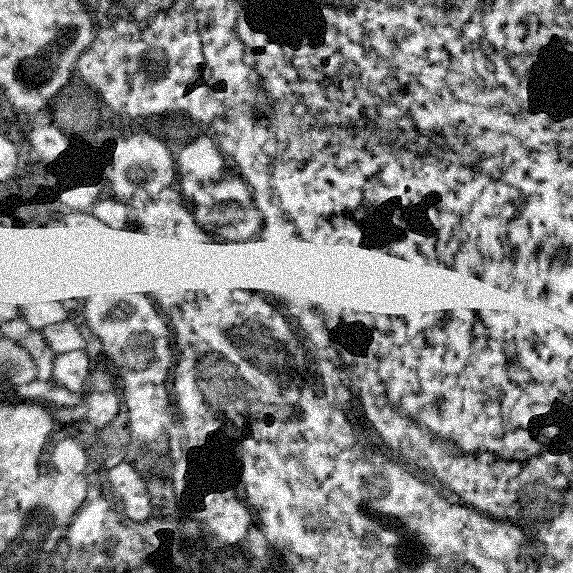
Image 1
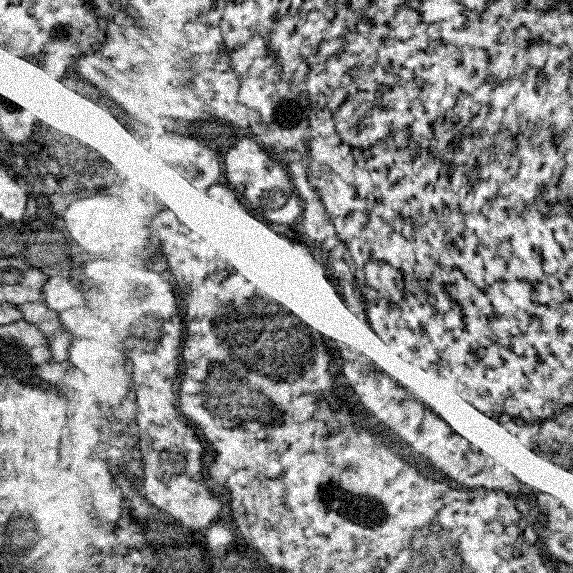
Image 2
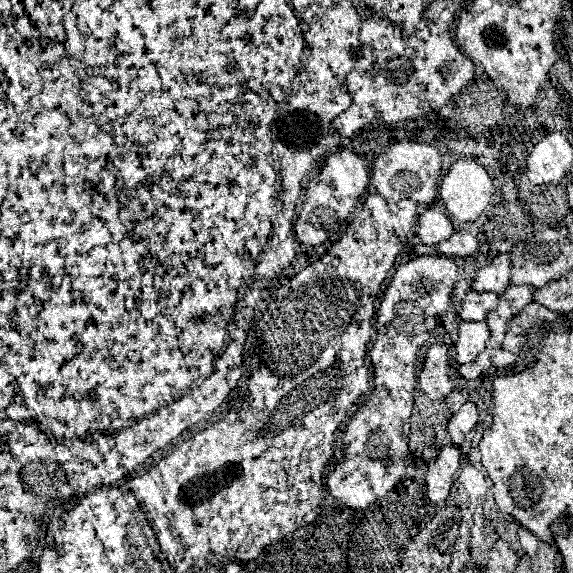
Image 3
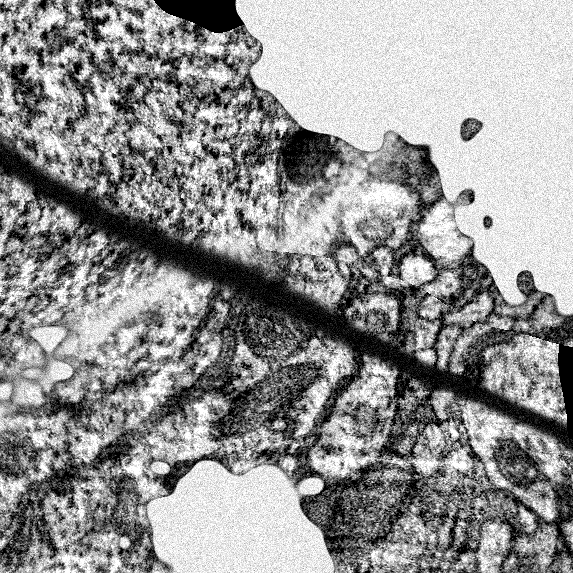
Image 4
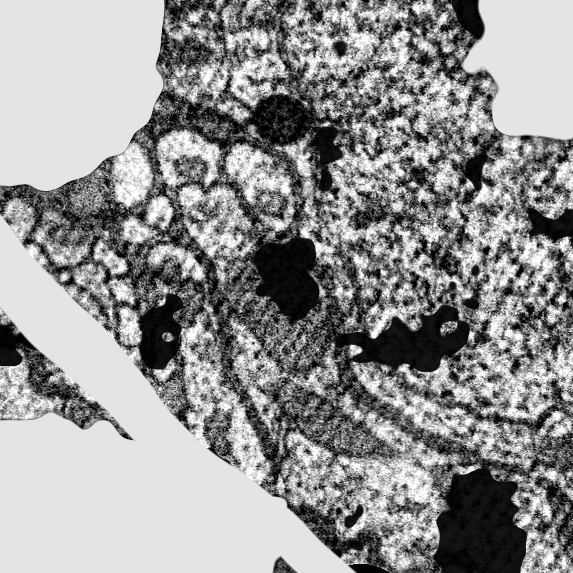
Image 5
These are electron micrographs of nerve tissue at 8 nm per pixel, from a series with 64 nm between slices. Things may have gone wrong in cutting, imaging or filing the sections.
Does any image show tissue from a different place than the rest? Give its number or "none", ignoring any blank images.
none

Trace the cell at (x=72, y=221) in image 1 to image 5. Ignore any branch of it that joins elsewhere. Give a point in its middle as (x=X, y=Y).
(x=134, y=230)

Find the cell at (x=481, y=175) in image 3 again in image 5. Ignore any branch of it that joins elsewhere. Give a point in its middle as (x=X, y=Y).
(x=132, y=174)

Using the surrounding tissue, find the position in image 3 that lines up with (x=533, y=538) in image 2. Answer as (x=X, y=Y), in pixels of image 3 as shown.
(x=49, y=546)

